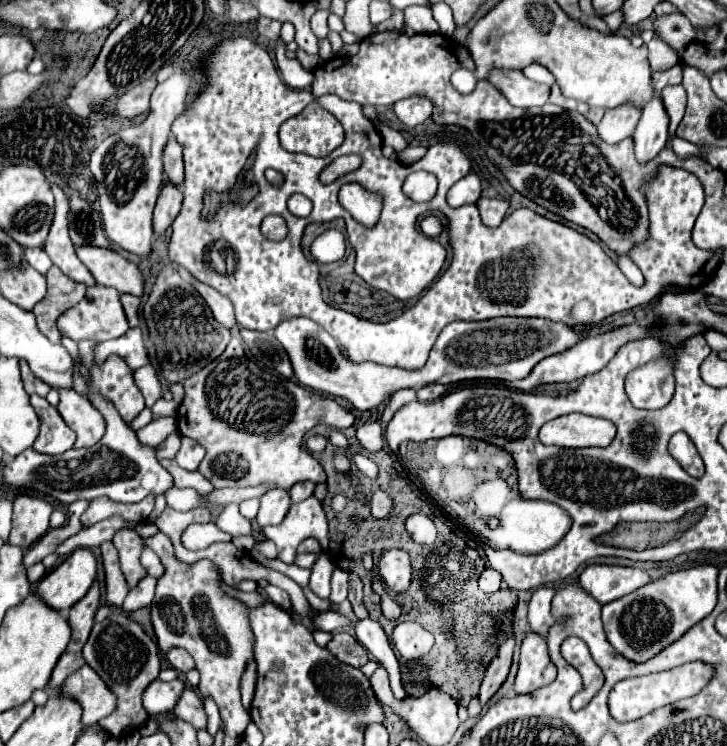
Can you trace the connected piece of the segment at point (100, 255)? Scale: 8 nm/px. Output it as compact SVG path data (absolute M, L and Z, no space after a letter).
M84 246L76 248L76 256L92 272L96 284L116 288L120 294L142 296L144 278L140 270L118 252L112 252L108 248Z

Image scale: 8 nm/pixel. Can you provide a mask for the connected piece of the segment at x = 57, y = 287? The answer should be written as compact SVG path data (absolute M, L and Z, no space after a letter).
M52 266L46 274L46 280L48 280L48 294L46 298L42 298L36 306L34 306L34 316L38 320L38 328L40 332L52 340L52 342L60 342L60 334L56 330L56 318L72 308L74 304L78 304L84 294L86 294L86 288L84 284L78 284L78 282L72 282L68 276L62 274L62 270L58 266Z

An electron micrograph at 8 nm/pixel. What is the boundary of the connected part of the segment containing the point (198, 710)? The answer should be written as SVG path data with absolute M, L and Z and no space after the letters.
M190 686L182 692L182 696L180 696L180 700L178 700L176 708L174 708L174 714L180 720L192 724L196 730L206 730L208 728L208 716L204 712L202 700L196 694L196 690L190 688Z

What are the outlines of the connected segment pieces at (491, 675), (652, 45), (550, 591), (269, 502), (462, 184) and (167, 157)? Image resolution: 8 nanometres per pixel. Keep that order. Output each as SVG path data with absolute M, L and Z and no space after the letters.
M508 636L500 644L496 656L490 660L490 664L486 668L486 674L484 674L484 680L482 680L482 686L480 686L480 702L482 704L486 704L486 700L490 696L494 696L494 692L506 680L510 664L512 664L512 650L514 650L514 636Z
M654 36L648 42L648 50L650 50L650 66L652 70L670 70L672 66L680 64L680 56L678 52L660 36Z
M540 586L534 590L530 604L528 604L528 622L532 626L532 632L546 636L548 628L554 624L554 618L550 614L550 602L554 598L556 590L550 586Z
M268 490L264 496L260 496L260 510L256 516L256 522L260 526L268 526L268 524L280 524L286 516L290 508L290 496L288 490Z
M470 172L468 176L464 176L462 180L458 180L450 192L448 192L448 204L458 208L458 206L464 206L464 204L472 204L480 198L480 192L482 192L482 180L478 174Z
M174 136L168 138L168 144L164 146L164 174L170 182L174 184L182 184L184 182L184 162L182 162L182 148L176 142Z

